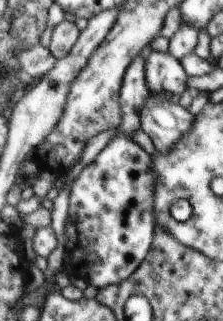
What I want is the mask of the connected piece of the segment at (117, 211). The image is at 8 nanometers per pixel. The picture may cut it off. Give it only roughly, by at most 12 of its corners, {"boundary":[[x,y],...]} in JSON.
{"boundary":[[139,55],[118,135],[73,182],[64,265],[99,290],[143,268],[160,174],[134,136]]}

